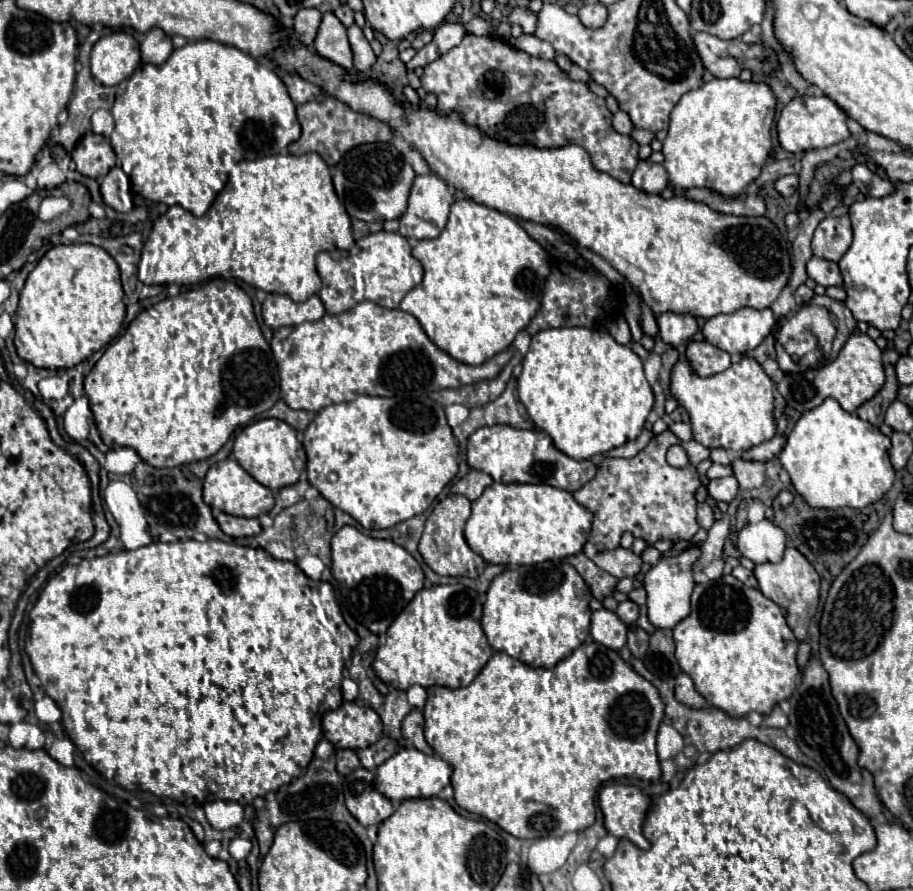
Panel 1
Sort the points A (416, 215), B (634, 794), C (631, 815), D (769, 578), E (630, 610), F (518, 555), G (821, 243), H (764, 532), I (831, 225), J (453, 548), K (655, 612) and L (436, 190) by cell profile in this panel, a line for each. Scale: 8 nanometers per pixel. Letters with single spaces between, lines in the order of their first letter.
A L
B C
D
E
F
G I
H
J
K

